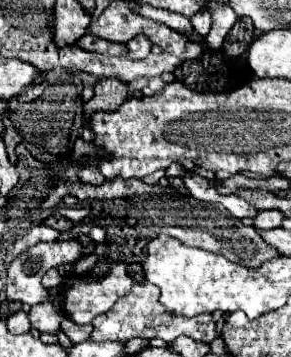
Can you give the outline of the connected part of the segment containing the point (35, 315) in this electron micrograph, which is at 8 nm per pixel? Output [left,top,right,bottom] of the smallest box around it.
[29,299,63,333]

